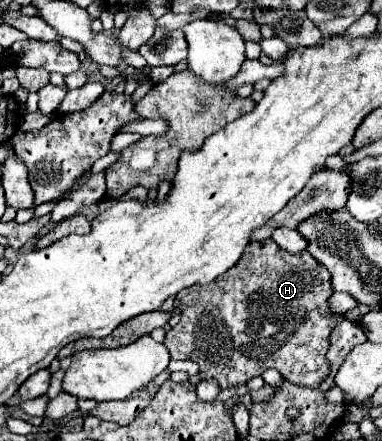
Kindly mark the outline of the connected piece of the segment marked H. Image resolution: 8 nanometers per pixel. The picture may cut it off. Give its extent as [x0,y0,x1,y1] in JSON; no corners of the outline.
[164,239,342,389]

